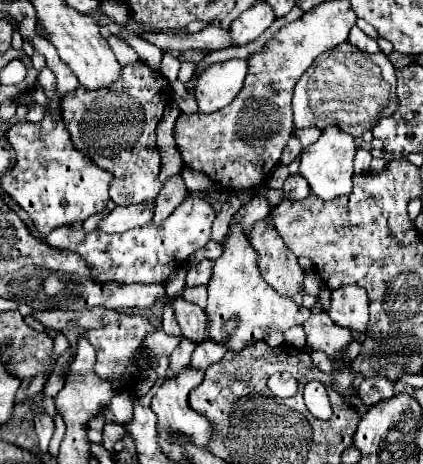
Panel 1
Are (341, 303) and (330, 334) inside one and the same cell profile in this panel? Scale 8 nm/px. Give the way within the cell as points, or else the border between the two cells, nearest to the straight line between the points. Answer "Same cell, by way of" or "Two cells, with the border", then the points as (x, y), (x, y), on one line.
Two cells, with the border (326, 311), (327, 314), (330, 316), (330, 319), (333, 321), (333, 324), (339, 325), (341, 328), (348, 328), (351, 331)

